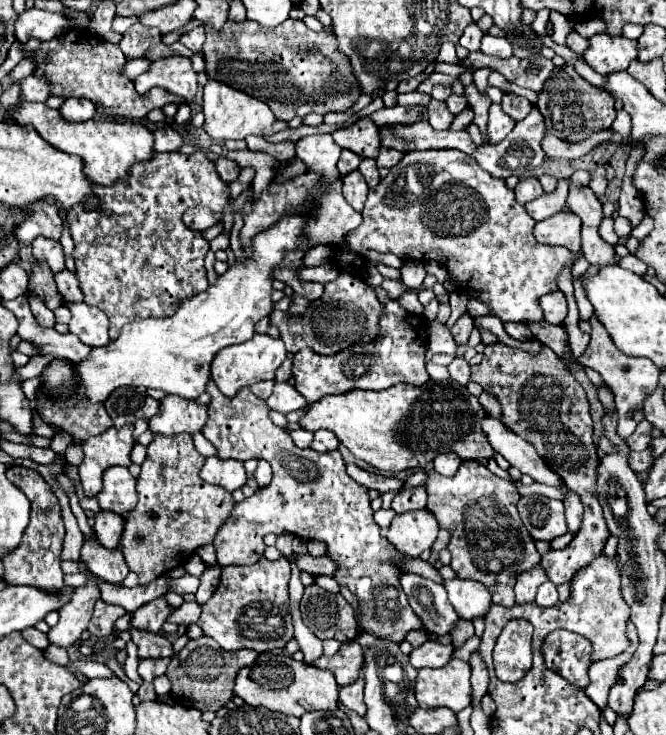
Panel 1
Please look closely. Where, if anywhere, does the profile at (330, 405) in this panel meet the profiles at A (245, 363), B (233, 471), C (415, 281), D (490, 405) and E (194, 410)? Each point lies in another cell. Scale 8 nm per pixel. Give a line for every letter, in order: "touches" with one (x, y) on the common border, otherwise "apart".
A: apart
B: apart
C: apart
D: touches (482, 406)
E: apart

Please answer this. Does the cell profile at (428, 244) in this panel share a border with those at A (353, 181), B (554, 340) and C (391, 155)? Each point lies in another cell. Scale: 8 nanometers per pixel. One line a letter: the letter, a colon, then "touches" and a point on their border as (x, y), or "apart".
A: touches (365, 200)
B: touches (534, 322)
C: touches (397, 162)

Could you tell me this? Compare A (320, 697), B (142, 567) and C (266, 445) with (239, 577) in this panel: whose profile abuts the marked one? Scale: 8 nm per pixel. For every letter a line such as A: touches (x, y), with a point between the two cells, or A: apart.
A: touches (271, 652)
B: apart
C: touches (242, 565)

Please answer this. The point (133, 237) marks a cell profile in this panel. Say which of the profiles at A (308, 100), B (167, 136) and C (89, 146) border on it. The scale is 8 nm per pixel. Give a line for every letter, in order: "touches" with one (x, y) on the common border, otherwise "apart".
A: apart
B: touches (166, 151)
C: touches (128, 175)

